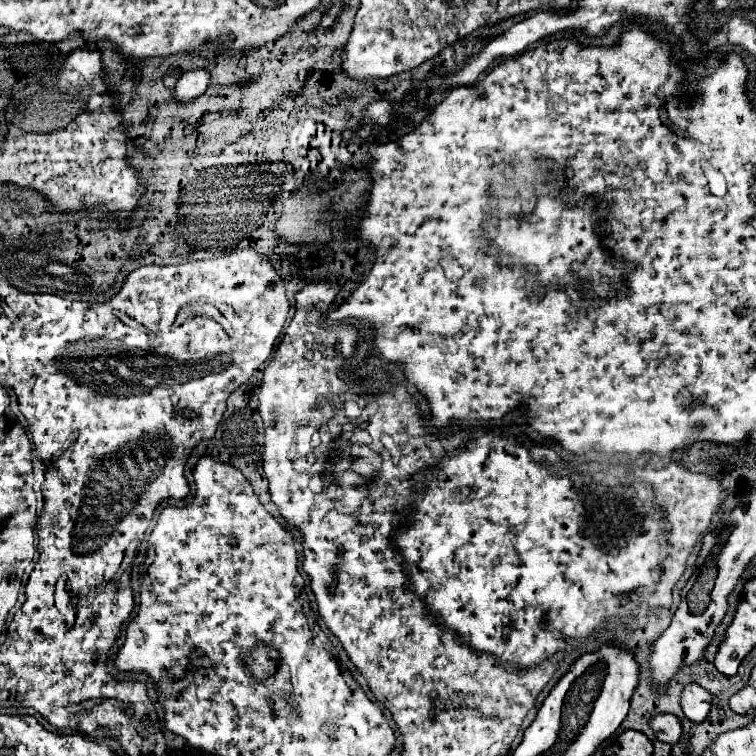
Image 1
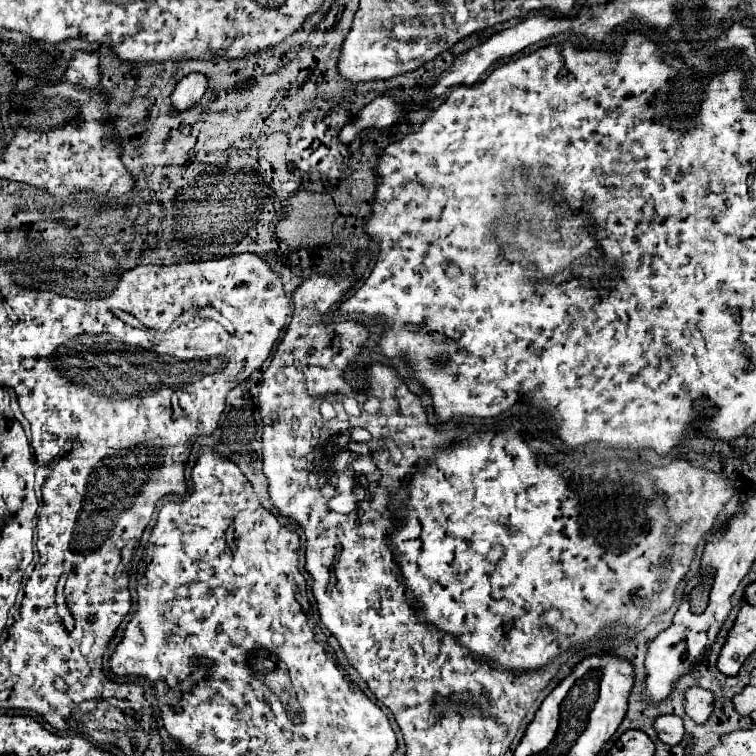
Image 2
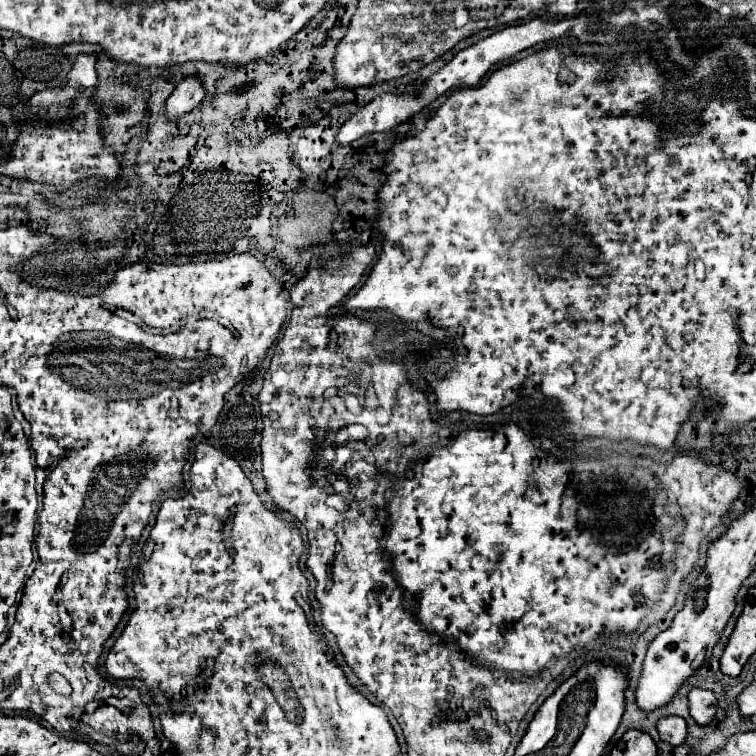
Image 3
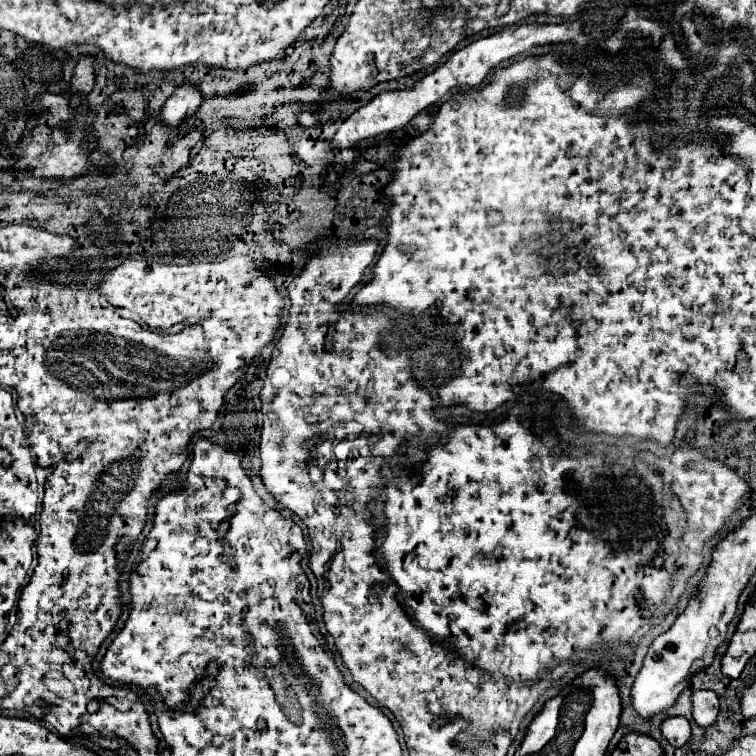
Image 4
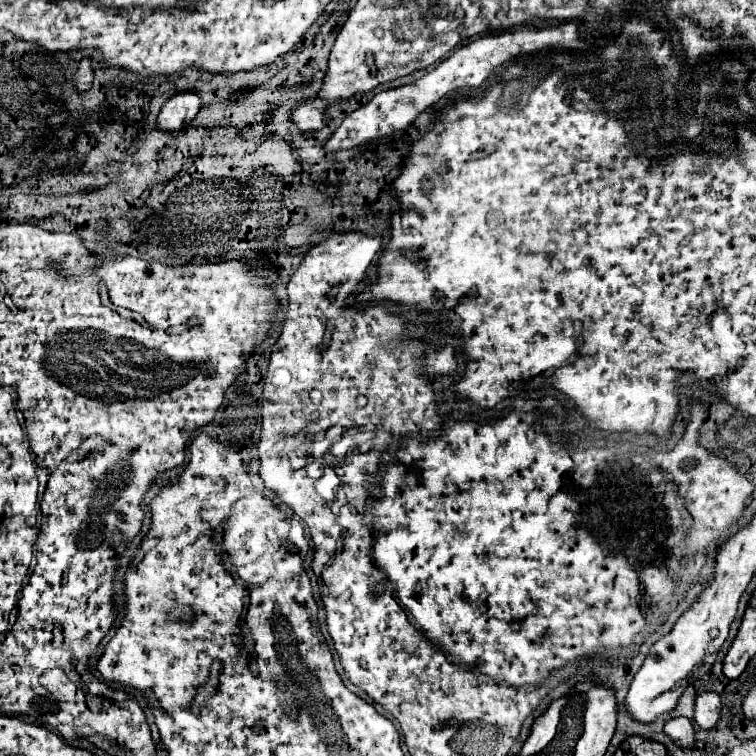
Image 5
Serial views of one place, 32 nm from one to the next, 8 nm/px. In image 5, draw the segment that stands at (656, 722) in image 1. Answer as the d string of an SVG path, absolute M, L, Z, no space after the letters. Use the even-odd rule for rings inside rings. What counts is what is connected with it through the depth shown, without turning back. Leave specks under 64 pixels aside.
M672 718L666 722L664 732L682 748L692 748L696 744L694 724L688 718Z

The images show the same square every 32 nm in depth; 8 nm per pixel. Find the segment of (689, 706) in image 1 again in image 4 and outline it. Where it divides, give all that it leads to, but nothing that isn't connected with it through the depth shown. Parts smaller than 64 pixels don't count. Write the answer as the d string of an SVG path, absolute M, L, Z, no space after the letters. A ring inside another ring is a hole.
M696 690L692 694L692 716L694 722L702 728L708 728L716 722L720 710L720 700L716 696L716 692L712 690Z

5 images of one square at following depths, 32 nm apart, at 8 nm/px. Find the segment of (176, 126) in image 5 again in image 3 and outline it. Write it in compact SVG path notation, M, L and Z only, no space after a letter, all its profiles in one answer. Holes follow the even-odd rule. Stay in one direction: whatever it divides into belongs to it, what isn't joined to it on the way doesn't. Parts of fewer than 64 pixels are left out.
M186 78L176 86L172 96L166 100L166 118L170 122L178 120L180 116L192 112L202 100L204 100L204 90L200 80Z

